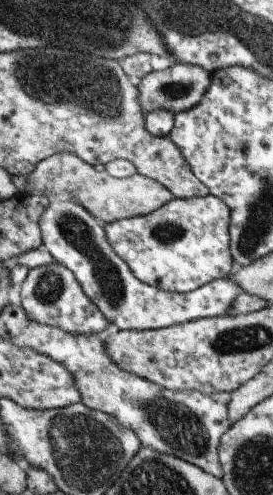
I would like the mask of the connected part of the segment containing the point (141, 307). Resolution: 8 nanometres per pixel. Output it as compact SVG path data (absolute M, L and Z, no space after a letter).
M55 198L45 210L40 226L44 249L77 276L85 293L119 330L156 330L199 318L233 314L229 304L241 291L229 275L214 279L192 292L168 292L141 281L110 244L99 217L73 199Z

